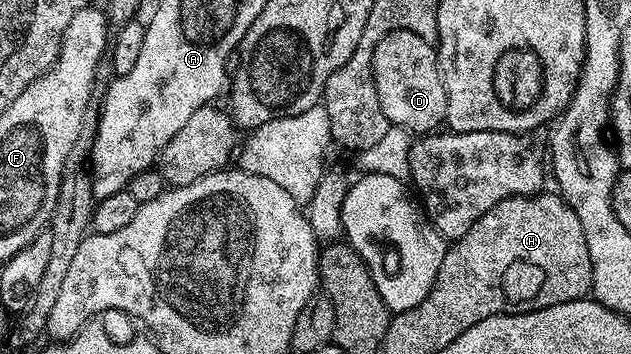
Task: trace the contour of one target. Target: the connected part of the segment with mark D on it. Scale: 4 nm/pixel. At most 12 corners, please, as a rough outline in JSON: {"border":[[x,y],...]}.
{"border":[[390,31],[373,53],[393,127],[431,133],[447,117],[432,40]]}

